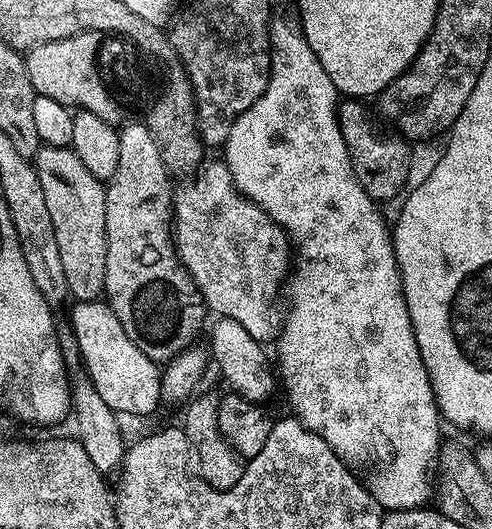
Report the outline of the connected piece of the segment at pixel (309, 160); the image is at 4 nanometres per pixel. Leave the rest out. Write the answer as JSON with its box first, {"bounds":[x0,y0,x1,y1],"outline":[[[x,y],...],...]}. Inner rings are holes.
{"bounds":[223,17,443,511],"outline":[[[274,17],[272,19],[269,28],[269,55],[271,56],[271,64],[269,65],[267,88],[263,92],[263,96],[259,96],[259,100],[255,100],[255,104],[251,104],[251,108],[247,108],[247,112],[243,112],[243,116],[239,116],[235,120],[235,124],[231,124],[231,132],[223,147],[223,153],[225,153],[223,161],[225,167],[231,172],[233,182],[239,188],[239,192],[251,199],[259,208],[263,208],[263,212],[267,212],[267,216],[271,216],[271,220],[275,220],[275,224],[283,227],[289,236],[290,243],[295,247],[295,273],[291,278],[293,287],[289,290],[289,311],[287,309],[284,311],[281,332],[275,339],[278,366],[276,369],[279,371],[280,385],[281,382],[285,385],[285,394],[289,397],[290,408],[293,409],[290,411],[307,429],[323,436],[323,440],[327,440],[327,444],[335,452],[335,456],[339,456],[346,466],[350,468],[374,466],[377,469],[370,476],[369,482],[367,478],[367,489],[382,508],[390,511],[424,507],[429,502],[427,500],[433,486],[435,490],[434,475],[432,478],[429,473],[432,470],[434,473],[438,469],[437,455],[441,453],[443,445],[443,437],[441,438],[443,419],[437,408],[437,397],[433,395],[433,385],[429,379],[429,373],[423,364],[423,356],[417,347],[411,316],[407,312],[405,296],[397,296],[398,292],[389,292],[385,286],[379,286],[379,284],[377,286],[351,286],[351,272],[349,272],[351,220],[357,218],[359,190],[365,189],[355,176],[355,168],[351,168],[351,156],[347,156],[347,144],[343,144],[343,132],[337,119],[338,92],[331,84],[331,76],[327,76],[327,72],[323,72],[323,64],[319,64],[315,52],[311,52],[311,44],[307,44],[305,33],[302,32],[300,25],[294,19],[293,22],[289,18]]]}

